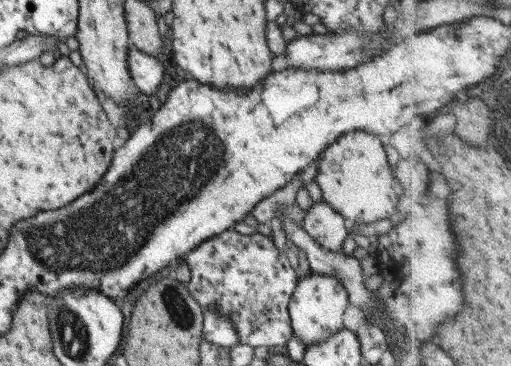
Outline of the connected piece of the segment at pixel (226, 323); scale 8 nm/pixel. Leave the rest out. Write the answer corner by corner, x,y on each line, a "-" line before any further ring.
210,308
203,310
202,314
201,336
203,341
227,348
239,343
233,323
227,315
219,313
217,309

